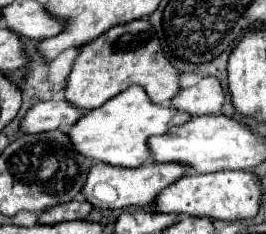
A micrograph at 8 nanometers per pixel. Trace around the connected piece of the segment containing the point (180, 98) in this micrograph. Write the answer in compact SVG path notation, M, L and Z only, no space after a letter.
M205 77L197 85L181 89L171 103L179 111L187 111L191 115L207 115L207 113L217 113L223 107L223 101L225 101L225 91L219 79Z

